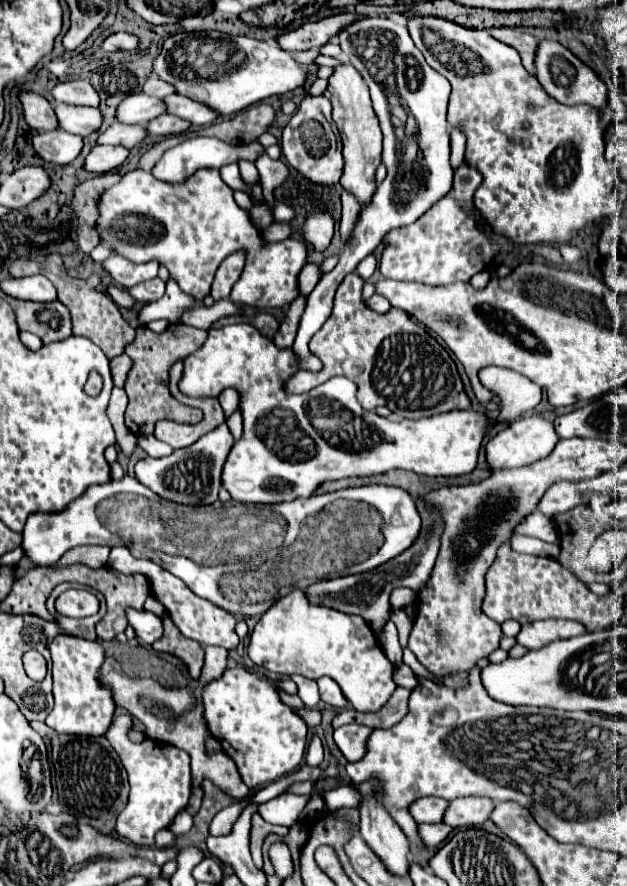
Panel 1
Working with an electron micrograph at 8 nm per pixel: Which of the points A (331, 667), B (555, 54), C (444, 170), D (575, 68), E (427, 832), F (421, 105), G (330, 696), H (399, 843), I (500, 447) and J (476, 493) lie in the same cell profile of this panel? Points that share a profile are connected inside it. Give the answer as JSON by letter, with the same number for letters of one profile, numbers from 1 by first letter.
{"A":1,"B":2,"C":3,"D":2,"E":4,"F":3,"G":5,"H":6,"I":7,"J":8}

